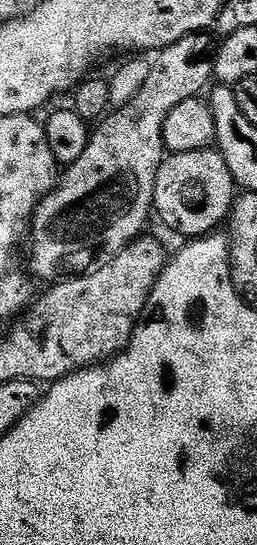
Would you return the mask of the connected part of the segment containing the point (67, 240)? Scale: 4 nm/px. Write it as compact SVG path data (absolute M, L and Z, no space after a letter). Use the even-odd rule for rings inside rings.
M209 33L189 34L184 36L184 40L176 40L176 44L155 57L158 59L153 59L148 80L144 80L144 88L136 92L134 99L121 107L111 122L104 123L99 130L91 133L84 156L65 167L52 193L47 194L34 209L32 241L28 246L28 270L35 279L43 278L46 284L50 284L55 280L89 274L99 264L116 257L143 233L141 230L145 228L146 221L152 218L156 176L167 153L162 139L164 120L168 120L168 112L172 112L176 104L199 97L203 93L201 90L205 91L211 85L215 53L216 42Z

